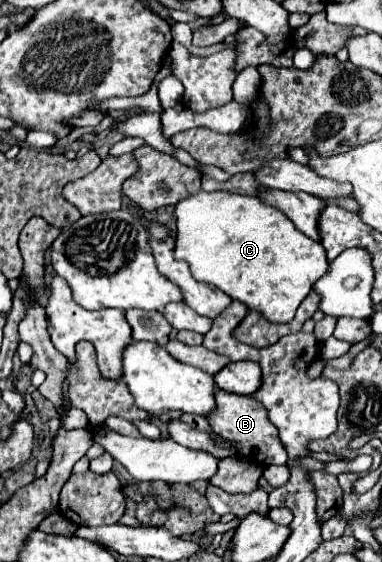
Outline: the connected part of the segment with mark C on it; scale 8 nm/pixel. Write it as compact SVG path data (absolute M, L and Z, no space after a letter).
M198 191L176 205L176 227L174 257L190 265L194 279L216 285L232 299L244 303L250 311L258 311L270 323L290 323L300 301L330 269L322 243L296 231L280 209L264 205L256 197L226 191Z

